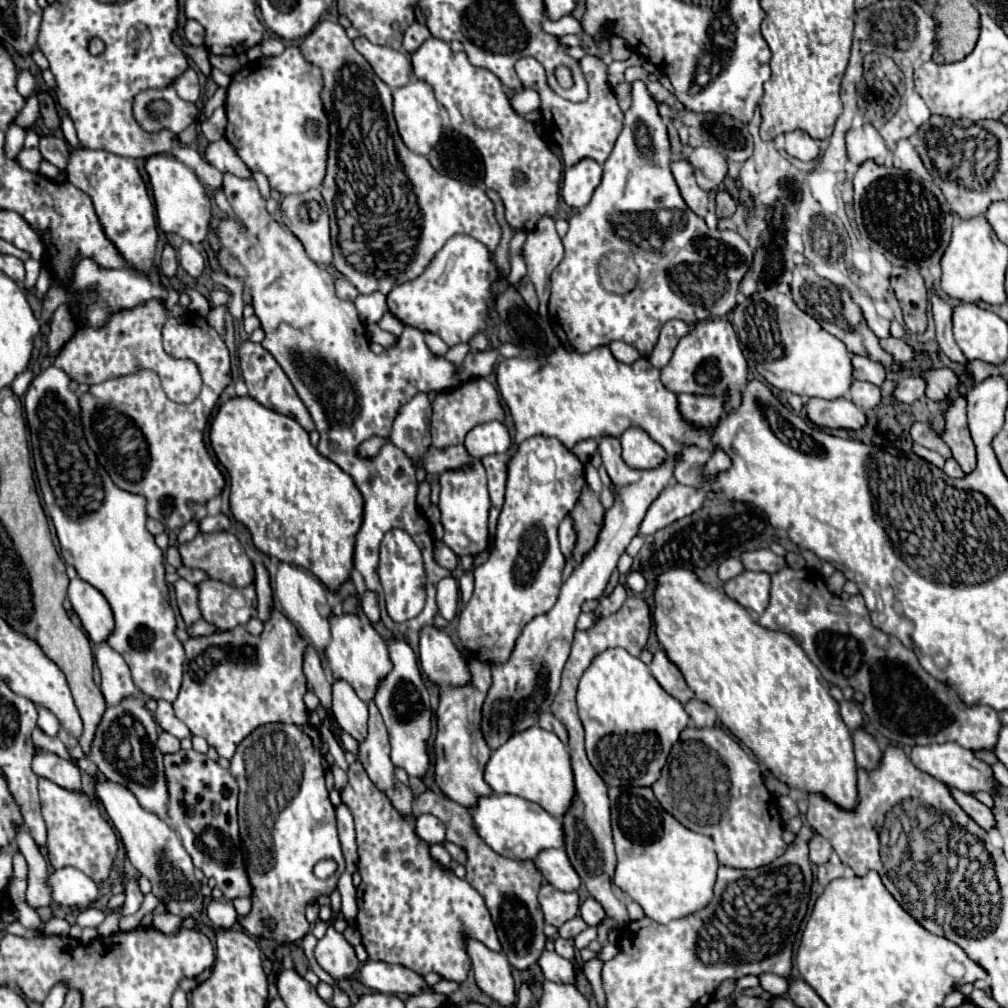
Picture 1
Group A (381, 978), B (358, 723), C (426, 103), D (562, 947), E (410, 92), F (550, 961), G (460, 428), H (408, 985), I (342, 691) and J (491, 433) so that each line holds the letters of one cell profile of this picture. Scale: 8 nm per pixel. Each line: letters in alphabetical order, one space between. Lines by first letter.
A H
B I
C E
D
F
G
J

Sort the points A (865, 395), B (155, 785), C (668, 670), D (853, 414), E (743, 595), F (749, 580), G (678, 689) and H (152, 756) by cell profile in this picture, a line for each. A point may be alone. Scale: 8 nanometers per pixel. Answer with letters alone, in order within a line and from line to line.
A
B H
C G
D
E F

